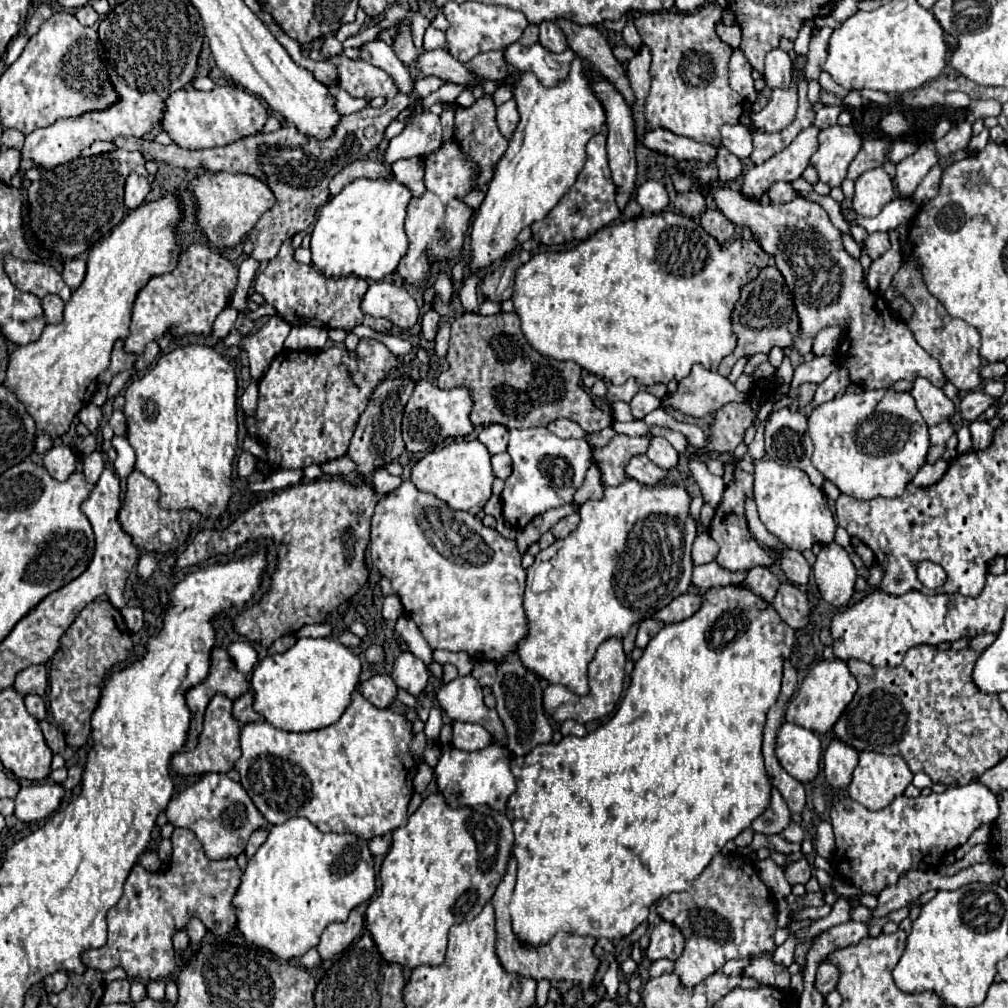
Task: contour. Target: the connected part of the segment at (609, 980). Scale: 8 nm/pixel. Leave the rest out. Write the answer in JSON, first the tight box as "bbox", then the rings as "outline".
{"bbox":[602,960,619,999],"outline":[[[614,960],[614,963],[608,967],[604,979],[602,979],[602,985],[604,985],[606,991],[608,991],[608,997],[612,997],[612,999],[616,999],[616,993],[618,993],[618,973],[619,964]]]}

